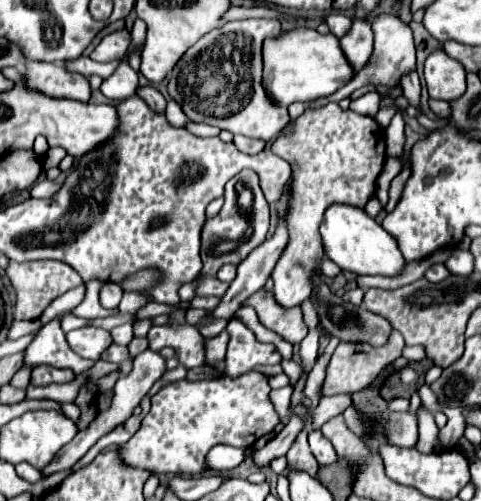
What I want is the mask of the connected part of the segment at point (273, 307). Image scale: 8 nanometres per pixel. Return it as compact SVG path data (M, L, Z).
M259 289L255 291L251 297L247 297L243 301L243 307L253 307L257 311L257 317L259 321L279 333L285 341L289 343L301 343L303 337L307 335L307 325L303 321L303 313L301 313L301 307L281 307L273 293L271 291L265 291L265 289Z

